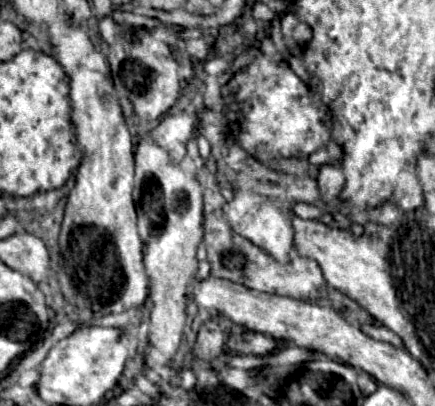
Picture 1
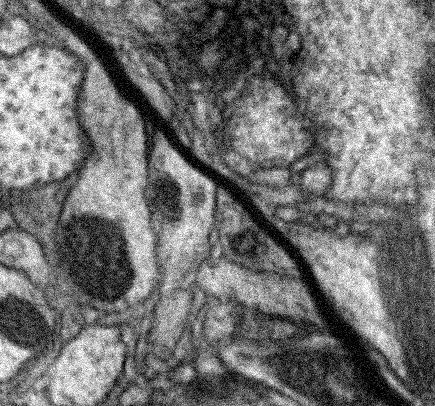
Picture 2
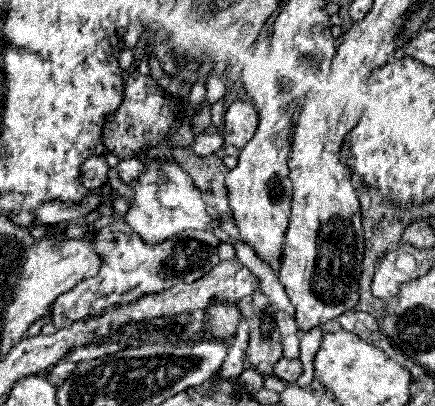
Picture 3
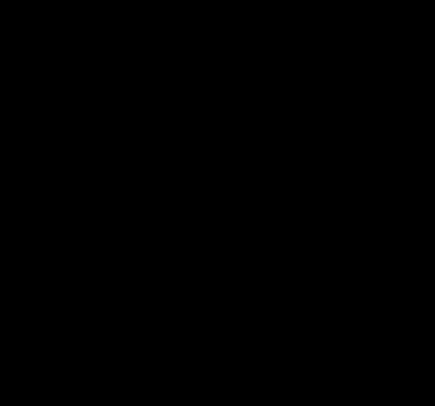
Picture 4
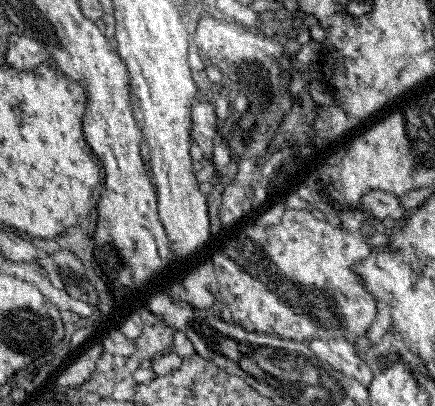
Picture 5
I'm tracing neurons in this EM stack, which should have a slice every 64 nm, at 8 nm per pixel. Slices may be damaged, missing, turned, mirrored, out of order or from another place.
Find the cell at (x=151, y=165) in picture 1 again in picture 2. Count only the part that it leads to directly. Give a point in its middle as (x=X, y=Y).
(x=185, y=195)

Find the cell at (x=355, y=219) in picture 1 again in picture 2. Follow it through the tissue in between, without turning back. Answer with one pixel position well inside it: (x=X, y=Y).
(x=380, y=214)

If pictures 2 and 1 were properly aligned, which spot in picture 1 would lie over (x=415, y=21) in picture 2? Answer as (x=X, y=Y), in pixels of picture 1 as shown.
(x=428, y=16)

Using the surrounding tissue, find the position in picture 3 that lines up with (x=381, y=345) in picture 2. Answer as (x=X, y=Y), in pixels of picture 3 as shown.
(x=28, y=321)

